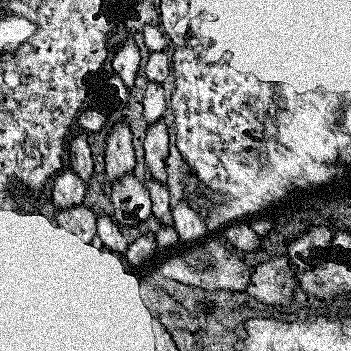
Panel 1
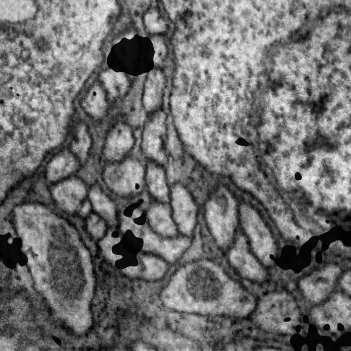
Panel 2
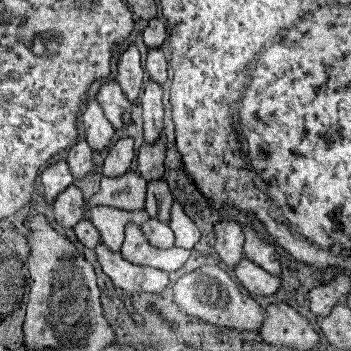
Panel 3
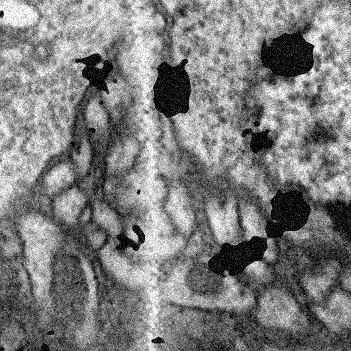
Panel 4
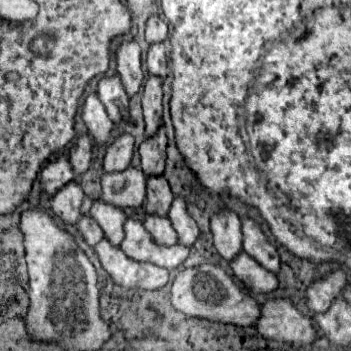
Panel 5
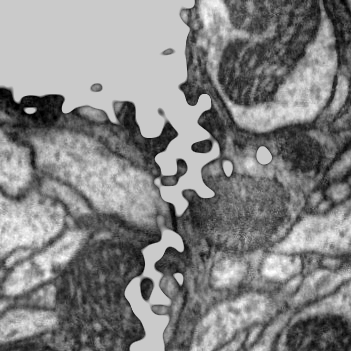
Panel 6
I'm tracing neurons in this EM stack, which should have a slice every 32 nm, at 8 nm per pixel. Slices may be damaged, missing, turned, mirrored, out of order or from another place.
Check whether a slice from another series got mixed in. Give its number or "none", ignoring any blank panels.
6

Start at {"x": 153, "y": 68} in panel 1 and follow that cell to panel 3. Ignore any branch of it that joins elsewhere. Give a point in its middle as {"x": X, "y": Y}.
{"x": 156, "y": 65}

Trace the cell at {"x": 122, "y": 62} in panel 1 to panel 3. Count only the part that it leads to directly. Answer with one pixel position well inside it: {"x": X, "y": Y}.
{"x": 130, "y": 75}

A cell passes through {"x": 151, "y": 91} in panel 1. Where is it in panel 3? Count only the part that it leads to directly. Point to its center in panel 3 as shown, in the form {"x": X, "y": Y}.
{"x": 154, "y": 112}

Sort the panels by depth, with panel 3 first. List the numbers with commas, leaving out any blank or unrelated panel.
3, 5, 4, 2, 1

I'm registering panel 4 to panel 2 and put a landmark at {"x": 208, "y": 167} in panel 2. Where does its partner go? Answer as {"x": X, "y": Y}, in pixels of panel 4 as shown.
{"x": 207, "y": 160}

